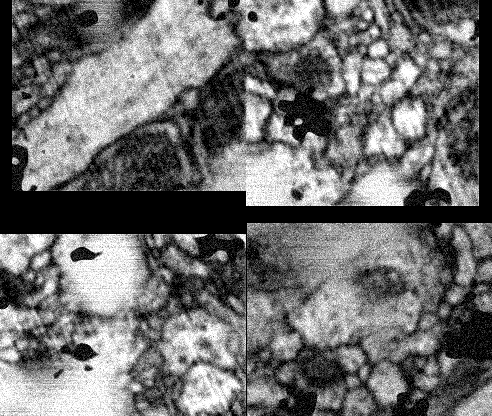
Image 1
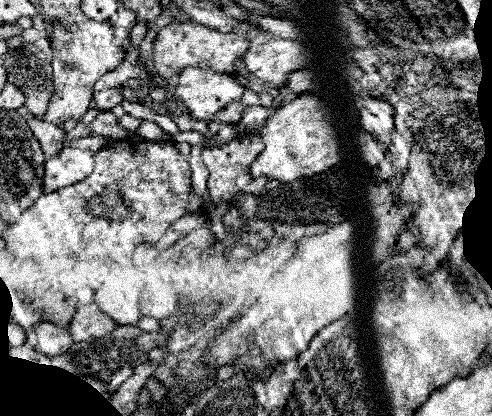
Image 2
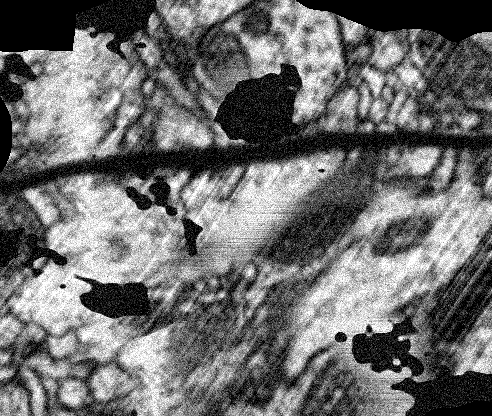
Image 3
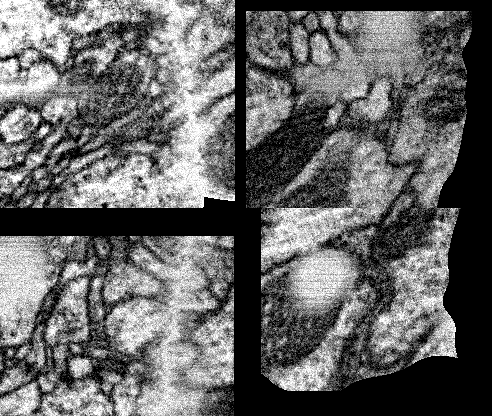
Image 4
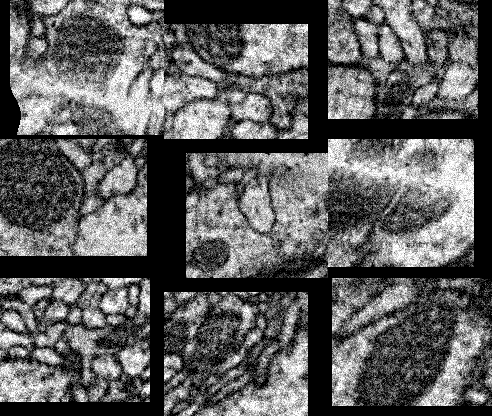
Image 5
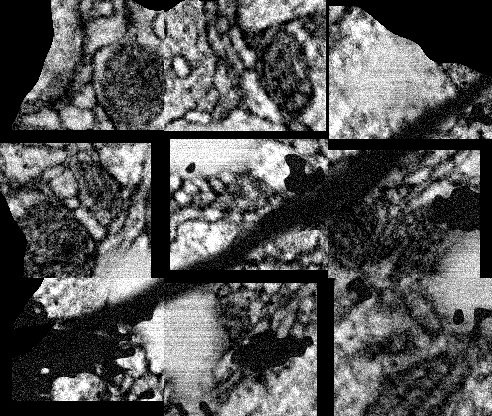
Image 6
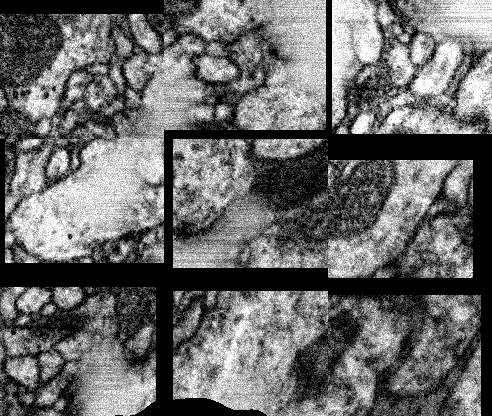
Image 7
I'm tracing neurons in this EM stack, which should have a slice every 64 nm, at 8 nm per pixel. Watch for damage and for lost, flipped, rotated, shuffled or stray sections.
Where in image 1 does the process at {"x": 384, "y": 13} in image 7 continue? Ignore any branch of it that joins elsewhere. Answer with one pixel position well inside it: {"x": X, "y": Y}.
{"x": 380, "y": 49}

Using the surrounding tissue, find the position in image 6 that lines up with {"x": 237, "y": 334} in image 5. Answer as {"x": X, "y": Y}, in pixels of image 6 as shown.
{"x": 245, "y": 332}

